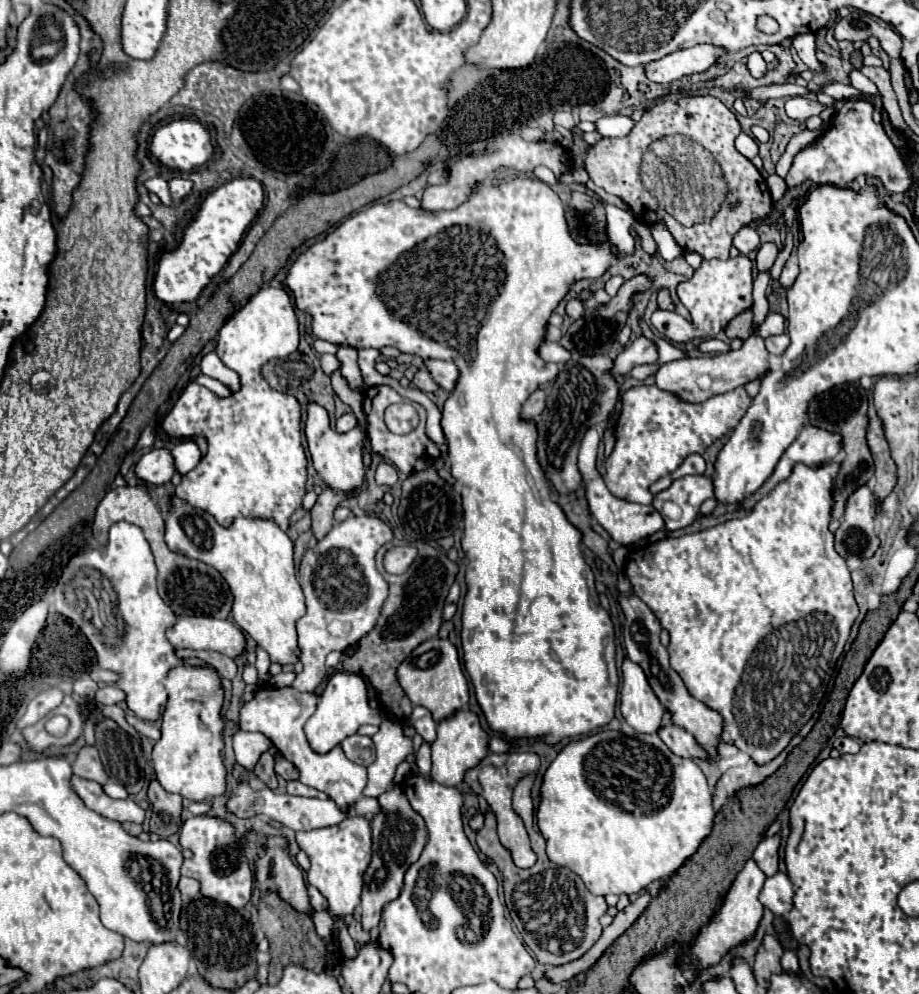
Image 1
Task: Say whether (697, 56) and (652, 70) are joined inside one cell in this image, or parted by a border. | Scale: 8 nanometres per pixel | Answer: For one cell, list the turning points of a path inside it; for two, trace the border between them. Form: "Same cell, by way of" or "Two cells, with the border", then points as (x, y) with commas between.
Same cell, by way of (652, 68)

